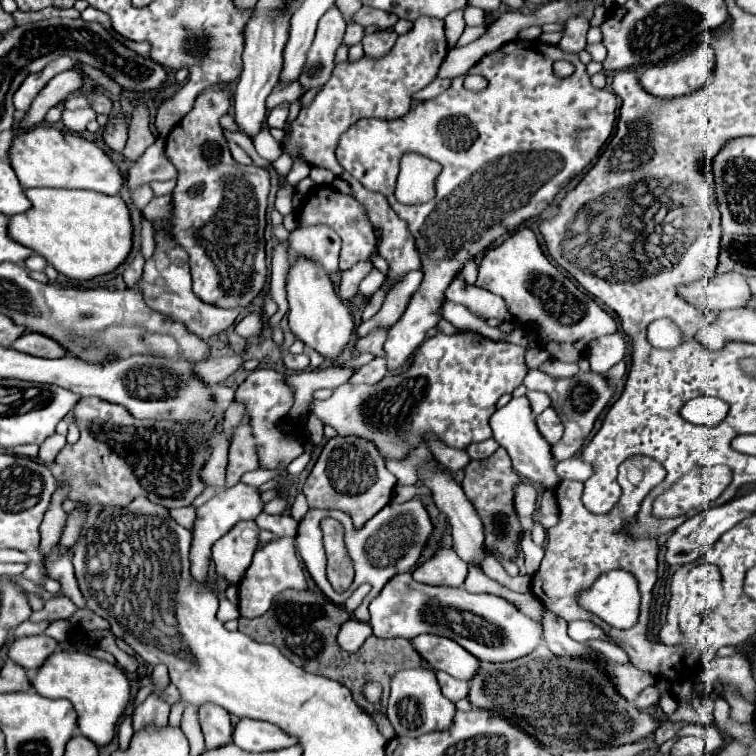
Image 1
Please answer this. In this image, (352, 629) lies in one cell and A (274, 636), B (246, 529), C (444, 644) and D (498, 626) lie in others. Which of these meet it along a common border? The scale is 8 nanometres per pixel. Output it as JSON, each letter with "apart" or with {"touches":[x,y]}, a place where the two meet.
{"A":{"touches":[339,644]},"B":"apart","C":"apart","D":{"touches":[371,627]}}

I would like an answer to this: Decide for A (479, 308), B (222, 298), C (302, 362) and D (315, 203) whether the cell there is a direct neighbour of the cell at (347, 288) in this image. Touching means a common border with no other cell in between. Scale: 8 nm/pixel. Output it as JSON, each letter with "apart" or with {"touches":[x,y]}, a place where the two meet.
{"A":"apart","B":"apart","C":"apart","D":{"touches":[355,264]}}

